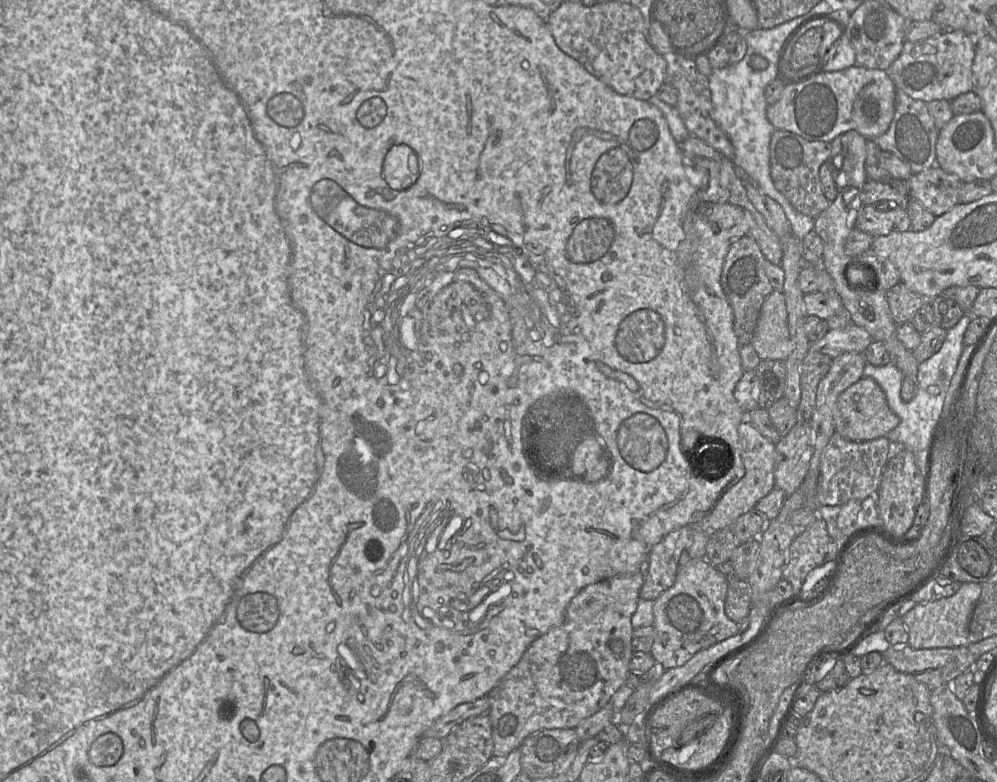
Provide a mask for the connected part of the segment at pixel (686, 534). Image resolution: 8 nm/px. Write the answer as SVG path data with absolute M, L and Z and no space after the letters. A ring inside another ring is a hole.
M684 526L668 533L652 548L639 594L641 599L654 601L674 584L680 555L692 540L692 527Z

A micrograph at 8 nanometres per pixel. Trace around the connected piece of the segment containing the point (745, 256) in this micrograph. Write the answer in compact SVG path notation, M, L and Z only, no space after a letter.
M750 234L733 241L724 260L720 281L733 309L734 332L740 347L751 343L761 307L774 291L765 273L766 262L759 245Z

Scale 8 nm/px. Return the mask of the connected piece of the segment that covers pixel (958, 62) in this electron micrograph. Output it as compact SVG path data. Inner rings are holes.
M962 30L941 32L926 38L926 44L936 48L934 54L912 56L911 50L916 42L905 41L901 53L886 70L896 89L900 89L916 100L926 103L932 100L953 100L957 96L973 89L972 64L976 44L979 39L971 39Z

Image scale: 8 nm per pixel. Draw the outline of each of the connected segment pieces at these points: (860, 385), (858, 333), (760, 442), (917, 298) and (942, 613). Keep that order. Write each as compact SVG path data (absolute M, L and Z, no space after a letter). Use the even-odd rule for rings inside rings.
M862 377L847 388L835 406L835 431L844 439L865 442L886 437L899 423L900 418L888 406L886 396L871 377Z
M850 323L845 328L830 329L823 339L810 344L809 351L826 354L833 359L847 352L864 353L872 342L872 337L863 327Z
M749 420L741 422L738 427L738 434L741 443L741 458L745 468L745 474L735 485L722 495L704 523L701 523L705 529L710 532L730 529L740 516L753 510L757 502L775 488L775 444L764 437Z
M901 281L886 292L886 298L896 324L909 323L912 316L928 301Z
M962 583L959 590L950 597L918 603L908 609L901 617L909 635L907 645L913 649L968 646L969 624L981 591L979 583Z

